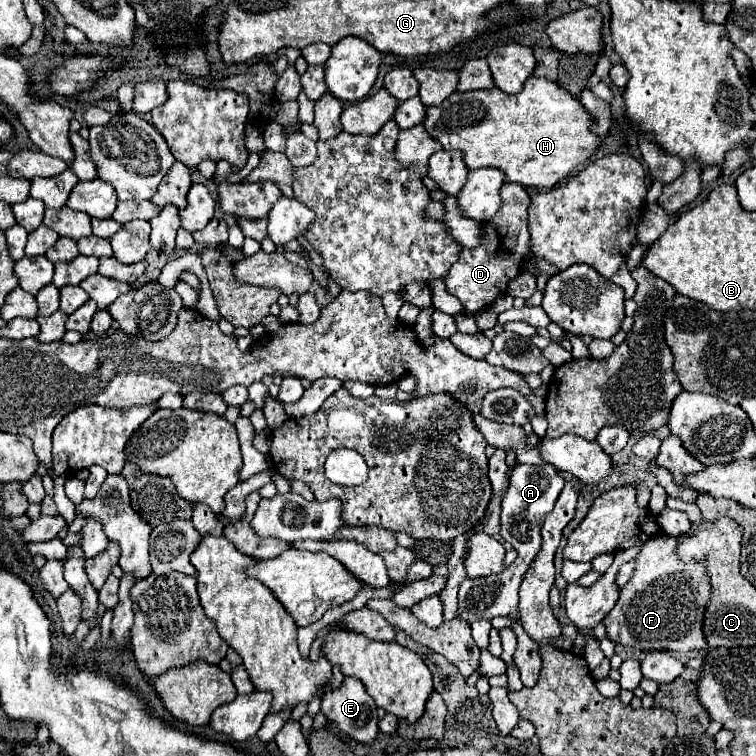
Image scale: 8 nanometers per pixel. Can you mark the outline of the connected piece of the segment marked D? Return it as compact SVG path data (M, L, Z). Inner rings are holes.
M506 183L502 189L502 207L500 211L488 219L484 225L484 241L478 249L462 249L460 261L452 265L448 277L444 279L448 291L456 295L468 313L478 313L484 307L490 307L498 295L502 295L508 283L522 271L522 263L526 255L532 255L528 249L530 233L528 233L528 193L518 183Z

